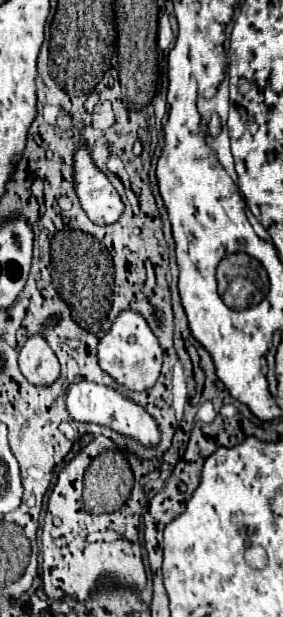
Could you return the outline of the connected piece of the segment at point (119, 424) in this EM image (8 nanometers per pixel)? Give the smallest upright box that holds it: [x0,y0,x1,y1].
[68,382,160,446]

